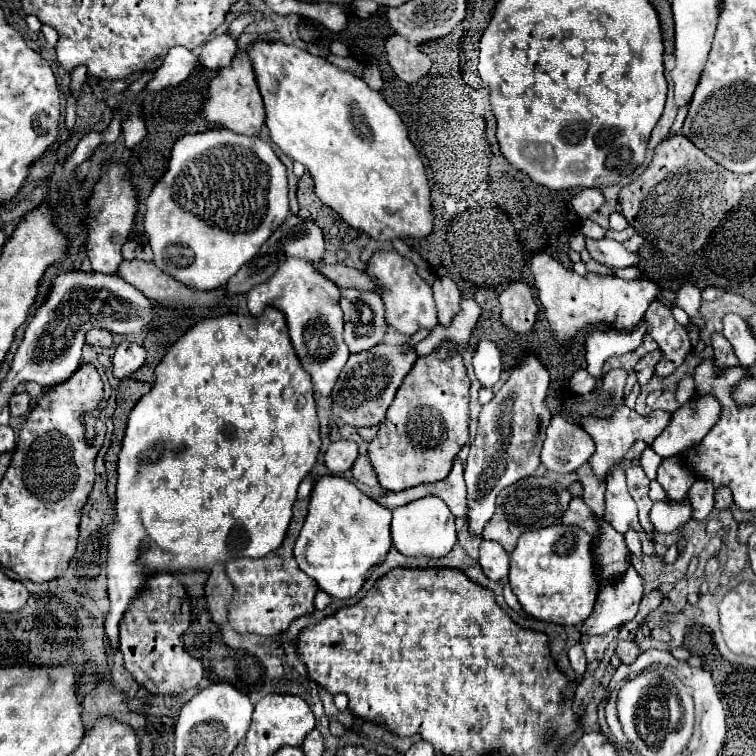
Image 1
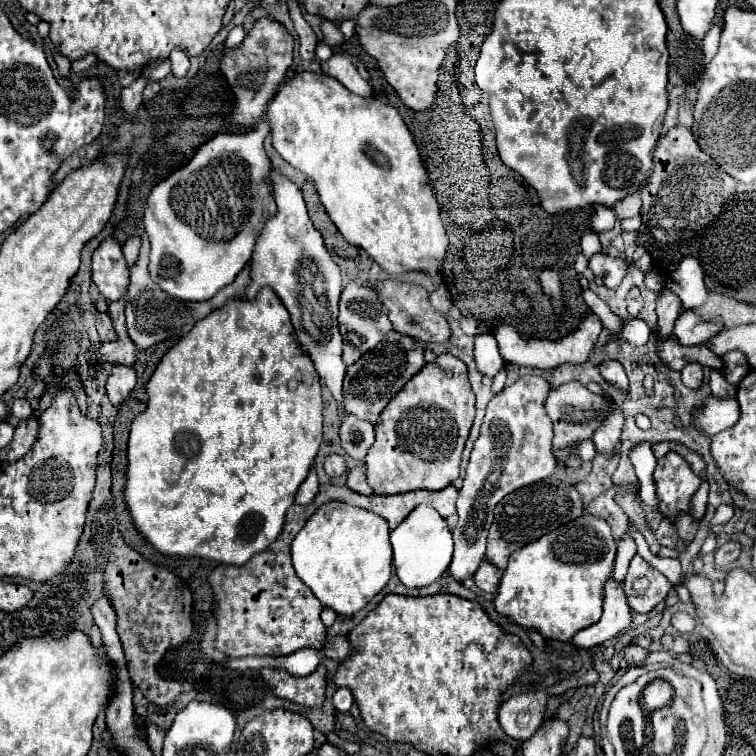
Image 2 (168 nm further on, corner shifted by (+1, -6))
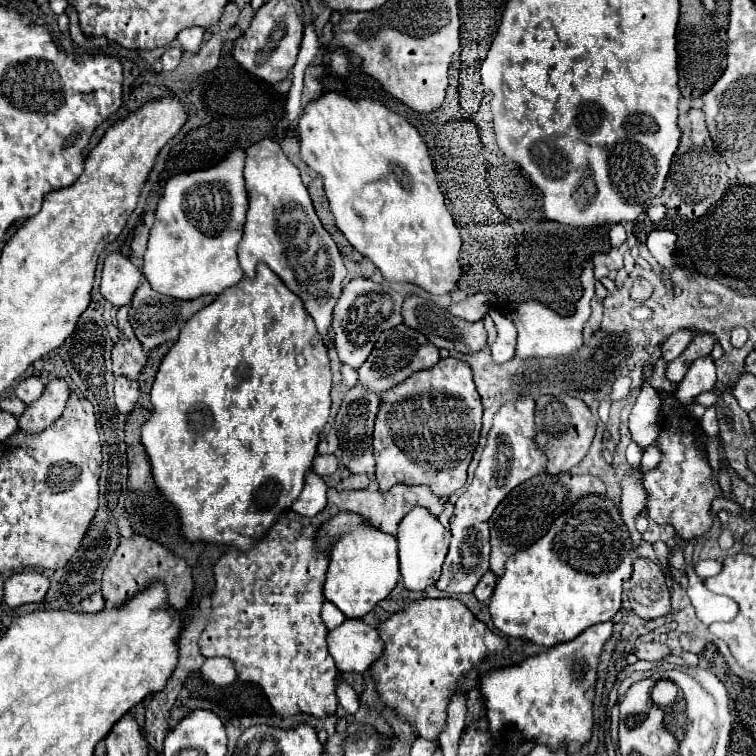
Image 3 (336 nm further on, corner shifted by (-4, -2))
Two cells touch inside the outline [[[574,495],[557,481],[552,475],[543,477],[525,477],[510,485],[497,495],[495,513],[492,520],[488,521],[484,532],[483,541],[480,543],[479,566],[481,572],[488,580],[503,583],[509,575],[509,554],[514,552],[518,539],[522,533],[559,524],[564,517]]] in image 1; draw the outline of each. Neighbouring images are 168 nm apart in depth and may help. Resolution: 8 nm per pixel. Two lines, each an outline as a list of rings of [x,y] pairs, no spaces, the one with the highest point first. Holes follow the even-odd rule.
[[[550,474],[520,479],[497,495],[494,516],[486,524],[481,536],[483,540],[495,541],[505,552],[512,554],[522,533],[559,524],[573,497],[568,487]]]
[[[483,540],[480,543],[479,566],[488,580],[503,583],[509,575],[509,553],[495,541]]]

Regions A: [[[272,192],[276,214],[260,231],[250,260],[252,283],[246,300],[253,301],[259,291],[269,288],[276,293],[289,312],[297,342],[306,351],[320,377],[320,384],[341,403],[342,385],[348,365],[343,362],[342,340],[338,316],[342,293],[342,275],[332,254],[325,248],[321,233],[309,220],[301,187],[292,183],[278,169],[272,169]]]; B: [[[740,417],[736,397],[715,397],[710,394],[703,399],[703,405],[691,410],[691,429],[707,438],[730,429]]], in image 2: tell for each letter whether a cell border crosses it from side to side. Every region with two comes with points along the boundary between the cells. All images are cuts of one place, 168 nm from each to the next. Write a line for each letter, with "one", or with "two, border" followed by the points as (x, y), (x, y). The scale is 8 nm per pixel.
A: one
B: one

